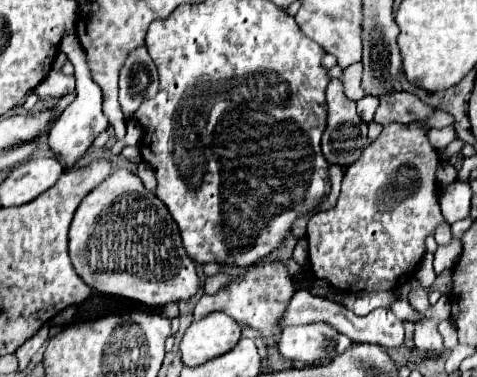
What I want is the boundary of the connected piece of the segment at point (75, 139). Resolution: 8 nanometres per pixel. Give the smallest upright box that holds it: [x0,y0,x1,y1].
[47,34,109,170]

